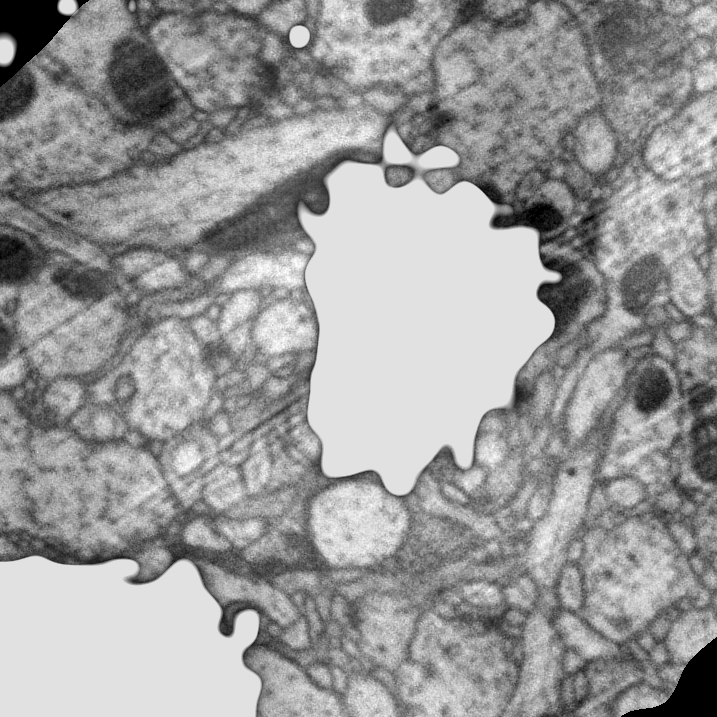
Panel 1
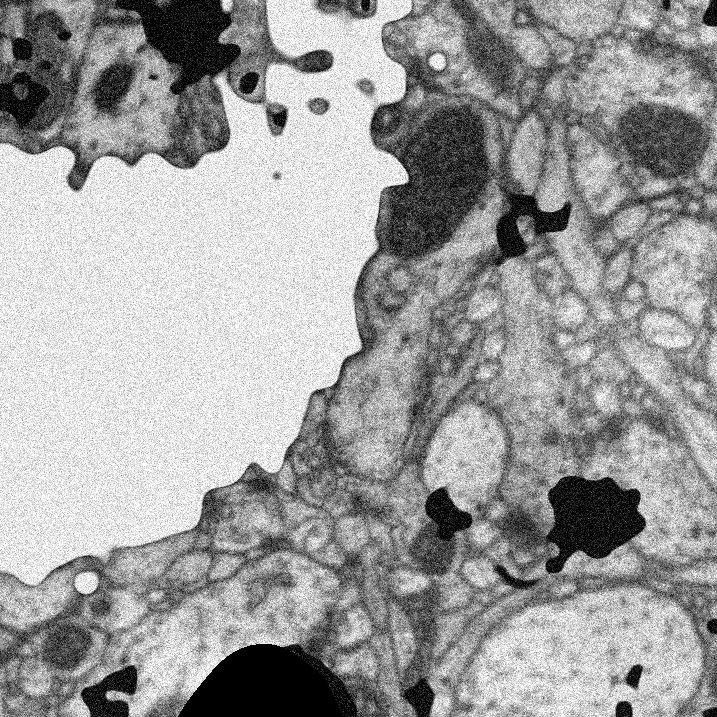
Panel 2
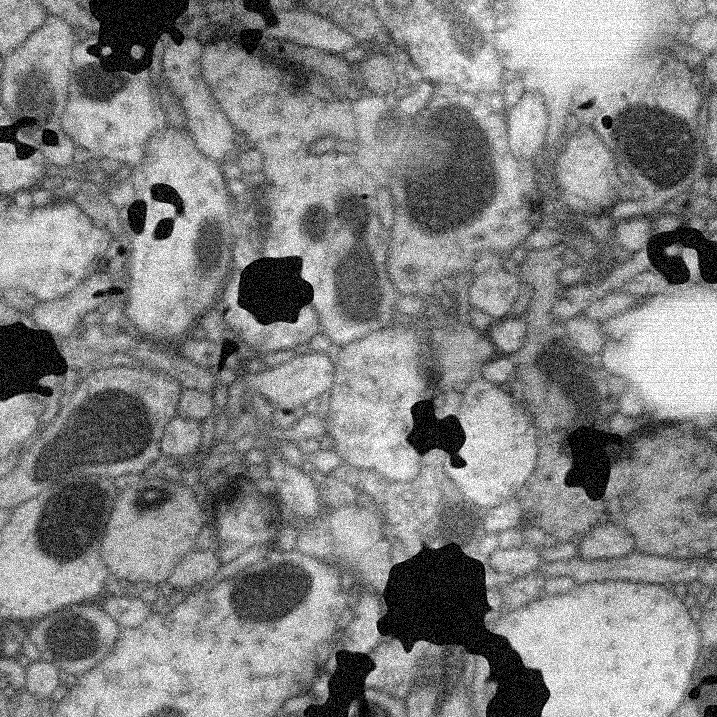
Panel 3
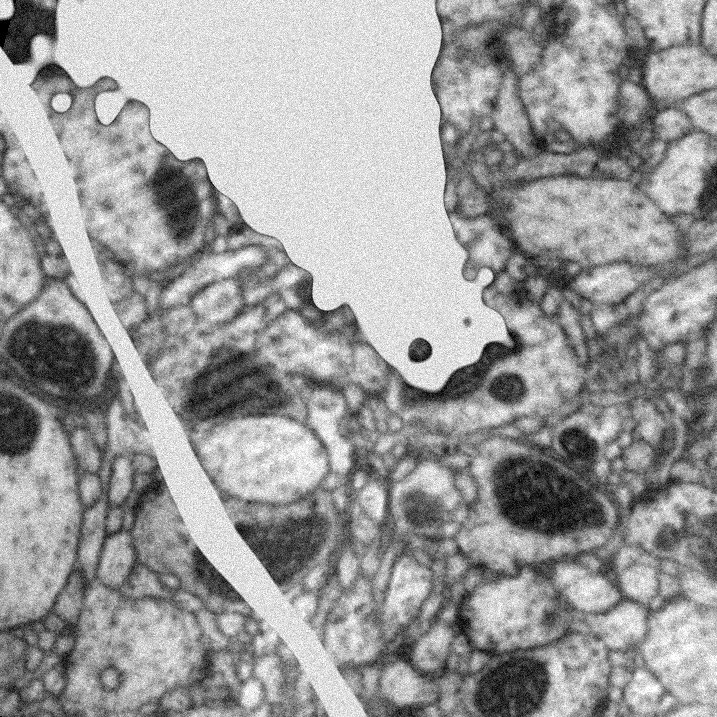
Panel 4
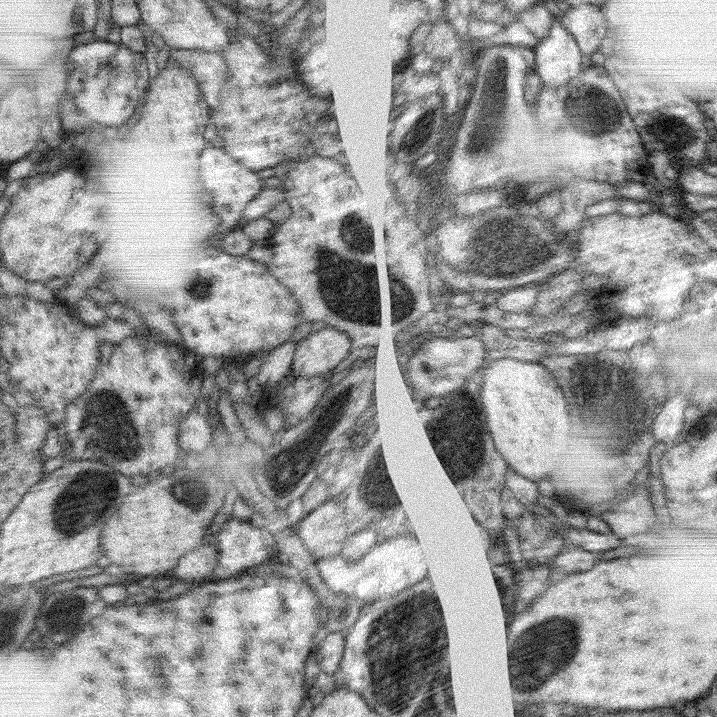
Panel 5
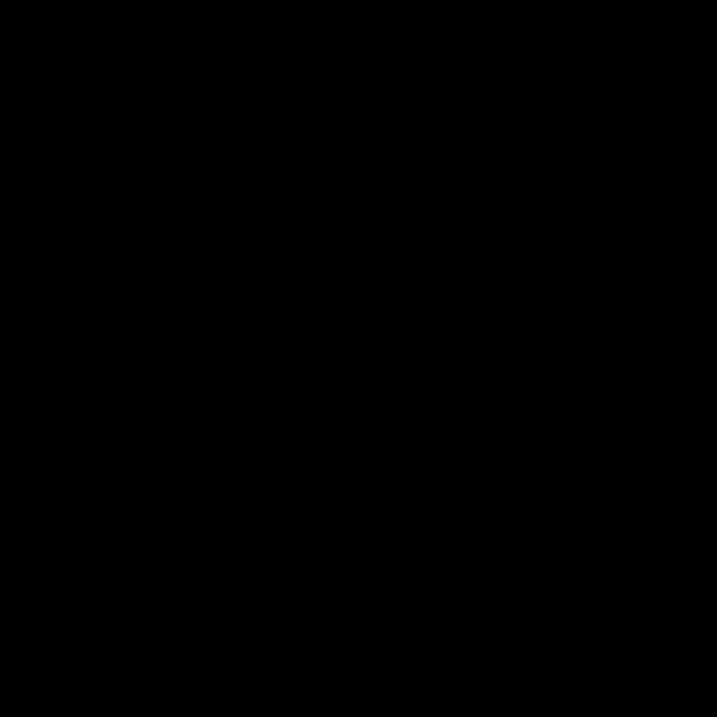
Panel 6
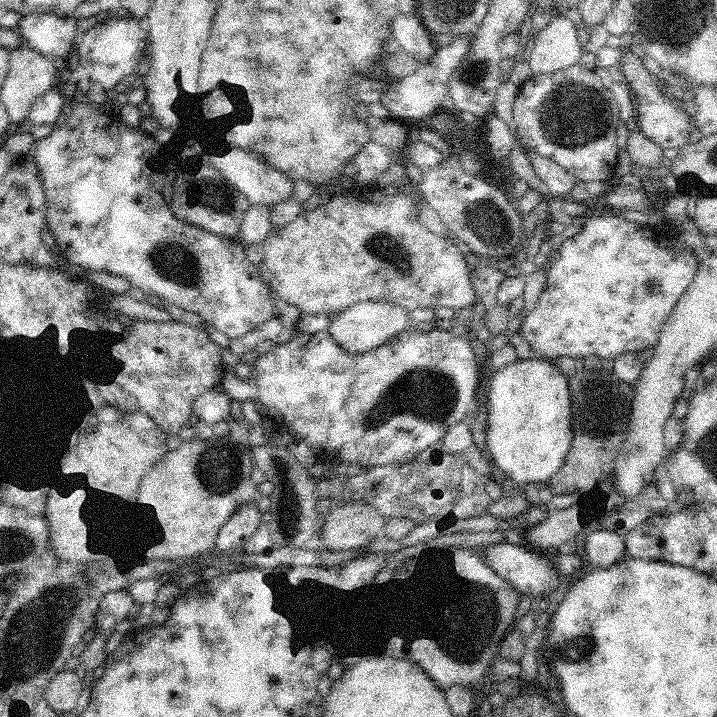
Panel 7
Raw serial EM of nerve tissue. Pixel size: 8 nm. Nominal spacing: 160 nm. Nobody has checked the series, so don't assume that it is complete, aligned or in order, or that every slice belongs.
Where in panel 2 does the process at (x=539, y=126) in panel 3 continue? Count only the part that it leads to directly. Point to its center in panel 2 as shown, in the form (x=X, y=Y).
(x=527, y=151)

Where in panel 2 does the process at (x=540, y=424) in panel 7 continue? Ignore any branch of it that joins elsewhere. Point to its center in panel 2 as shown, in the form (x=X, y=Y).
(x=462, y=463)

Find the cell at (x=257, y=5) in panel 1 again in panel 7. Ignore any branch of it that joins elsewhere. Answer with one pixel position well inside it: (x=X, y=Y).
(x=30, y=76)

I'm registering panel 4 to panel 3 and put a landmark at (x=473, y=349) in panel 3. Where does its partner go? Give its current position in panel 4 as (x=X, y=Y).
(x=363, y=456)

